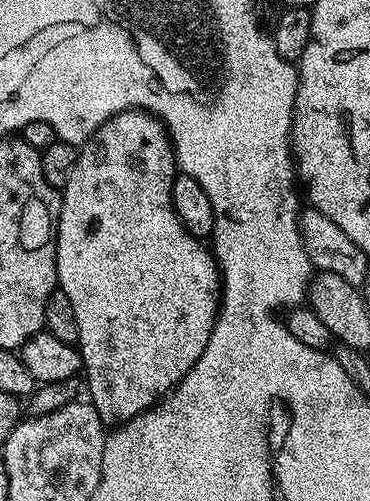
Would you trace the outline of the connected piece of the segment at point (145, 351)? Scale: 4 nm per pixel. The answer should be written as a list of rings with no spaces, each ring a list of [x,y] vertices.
[[[127,109],[124,113],[115,113],[93,137],[79,146],[74,172],[70,175],[70,183],[62,191],[60,199],[60,222],[56,224],[56,280],[58,287],[66,291],[70,304],[74,307],[74,315],[78,318],[78,335],[80,340],[80,360],[83,376],[88,376],[86,393],[90,403],[98,411],[105,426],[112,427],[134,419],[153,405],[164,400],[198,363],[202,351],[206,351],[206,343],[210,343],[210,335],[214,331],[216,312],[220,310],[220,270],[216,268],[216,259],[211,248],[201,238],[190,235],[186,227],[178,219],[172,206],[172,181],[178,172],[176,155],[172,151],[172,143],[168,140],[168,131],[158,117],[138,109]]]

